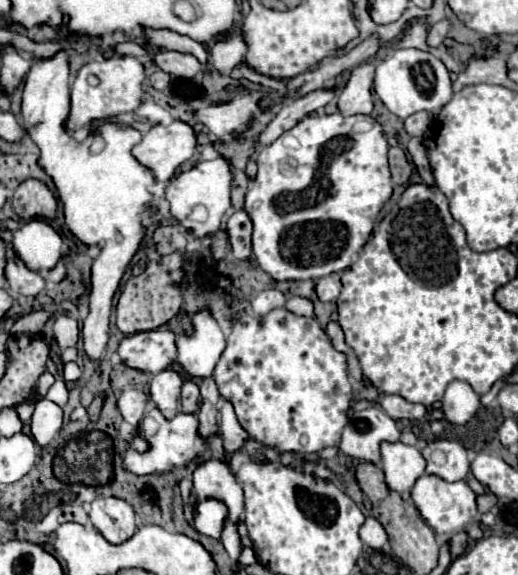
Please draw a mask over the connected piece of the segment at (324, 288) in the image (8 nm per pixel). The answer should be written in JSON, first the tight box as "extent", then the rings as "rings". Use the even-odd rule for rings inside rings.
{"extent":[316,274,342,302],"rings":[[[330,274],[330,276],[324,276],[324,278],[318,280],[316,294],[322,302],[332,302],[340,296],[340,288],[342,288],[340,274]]]}

